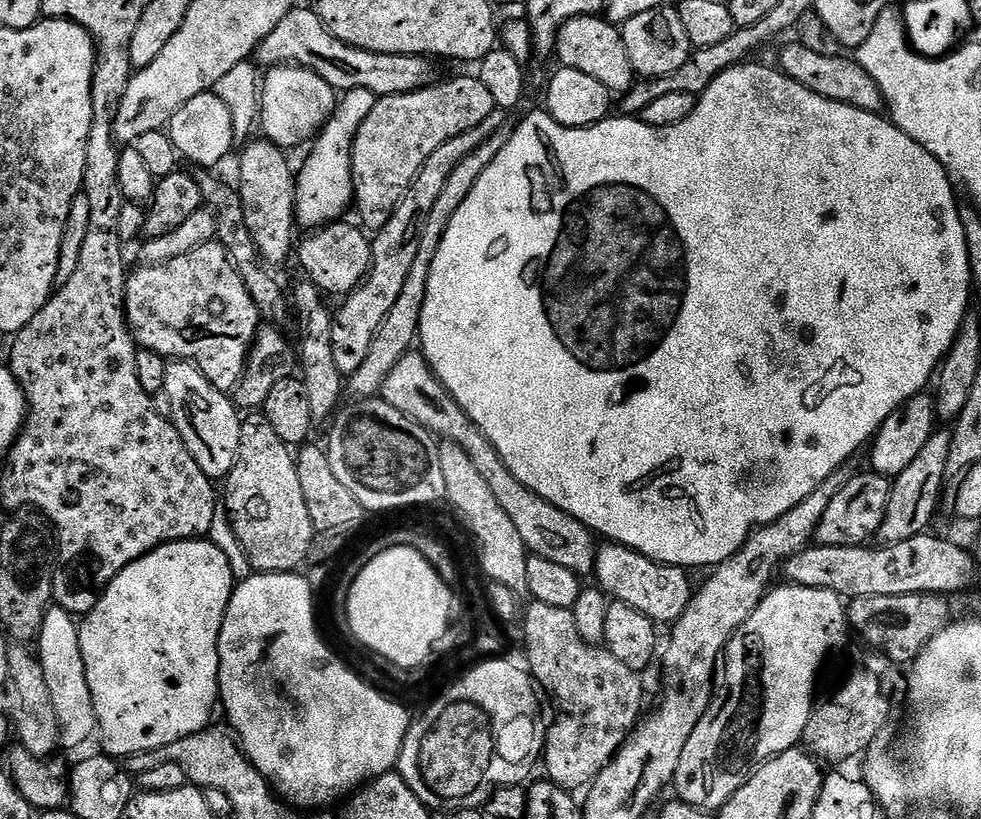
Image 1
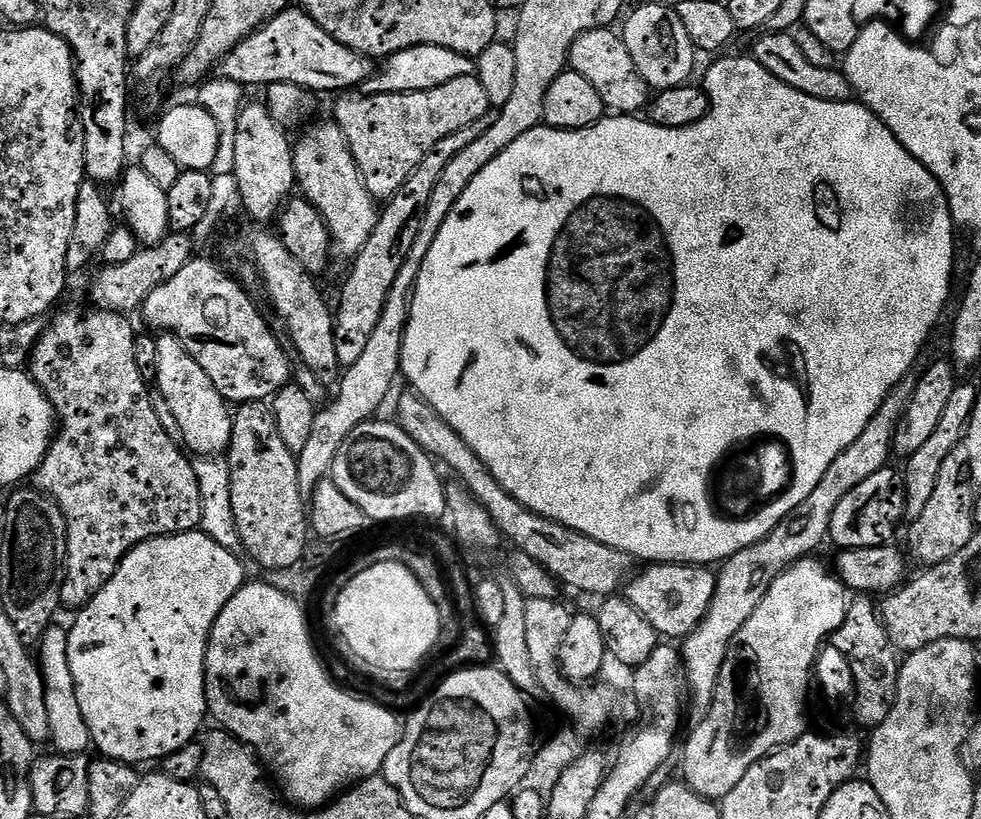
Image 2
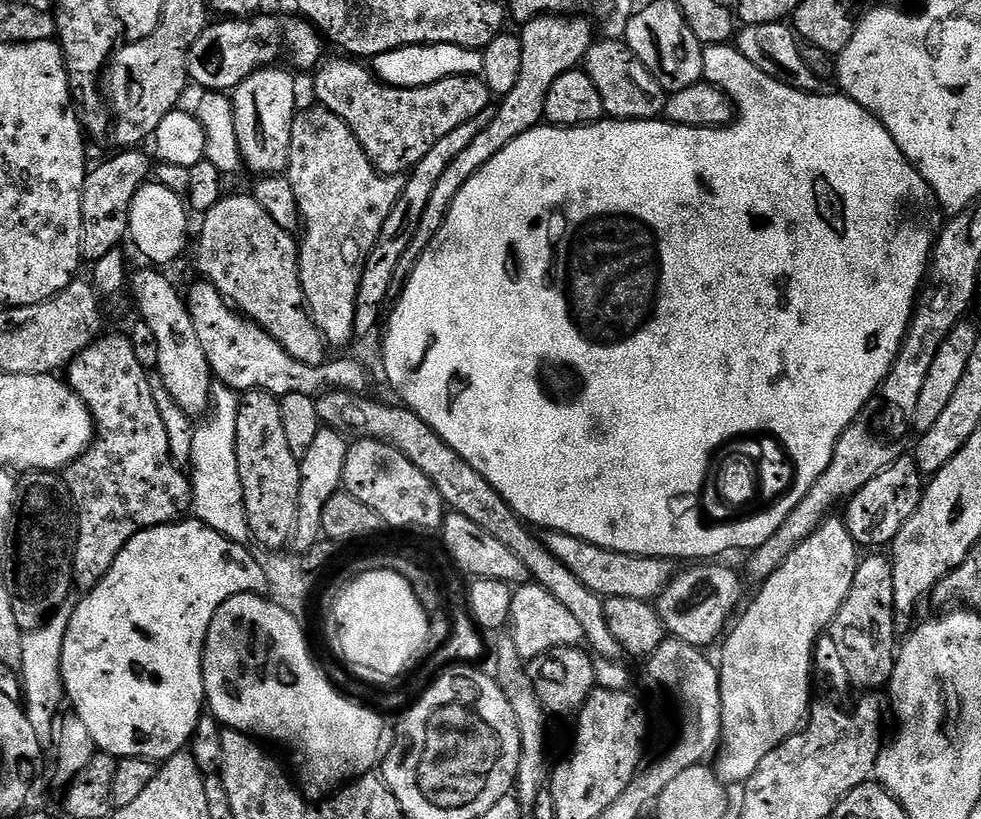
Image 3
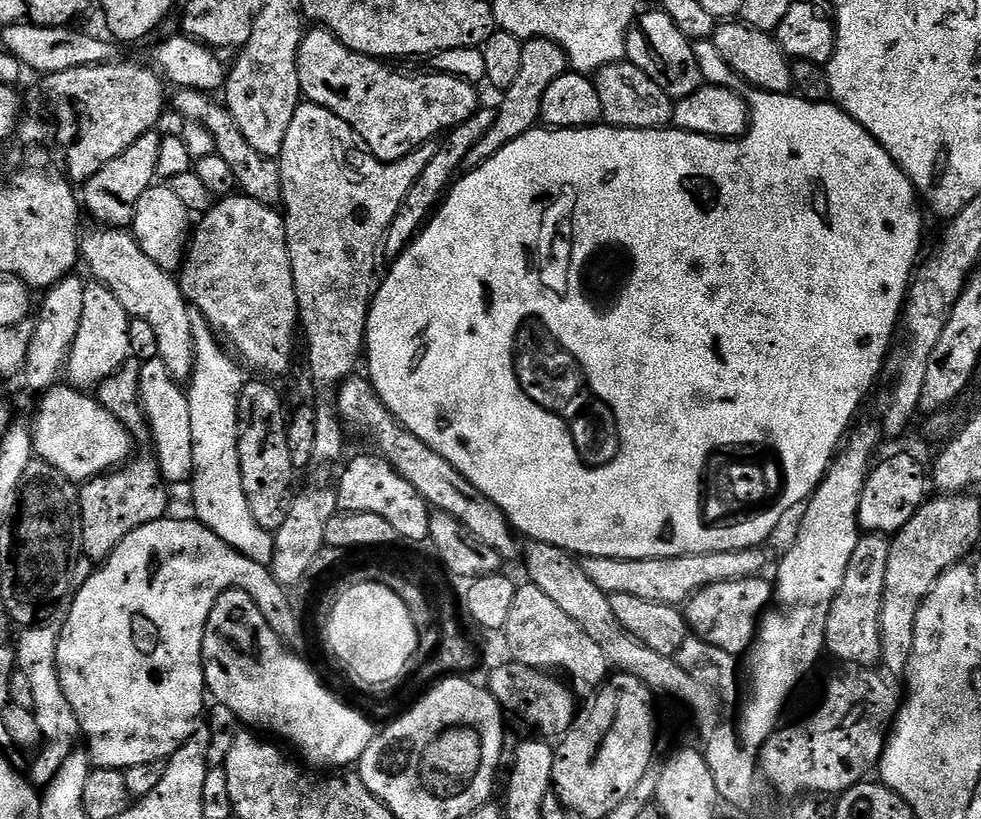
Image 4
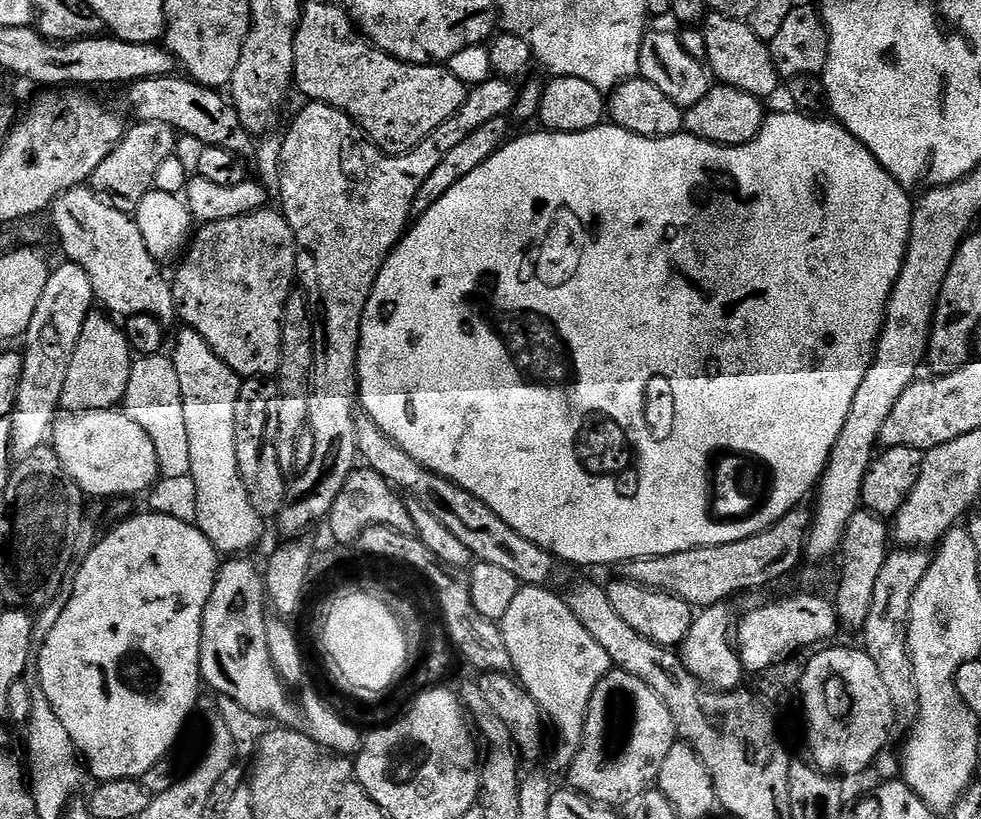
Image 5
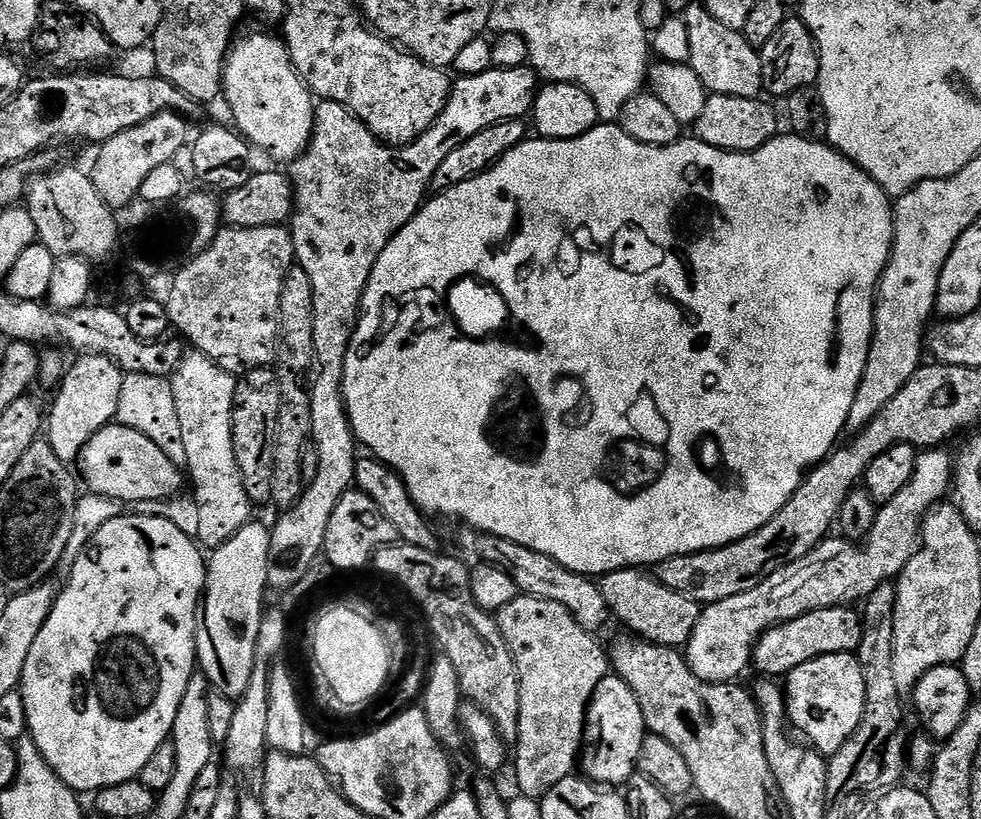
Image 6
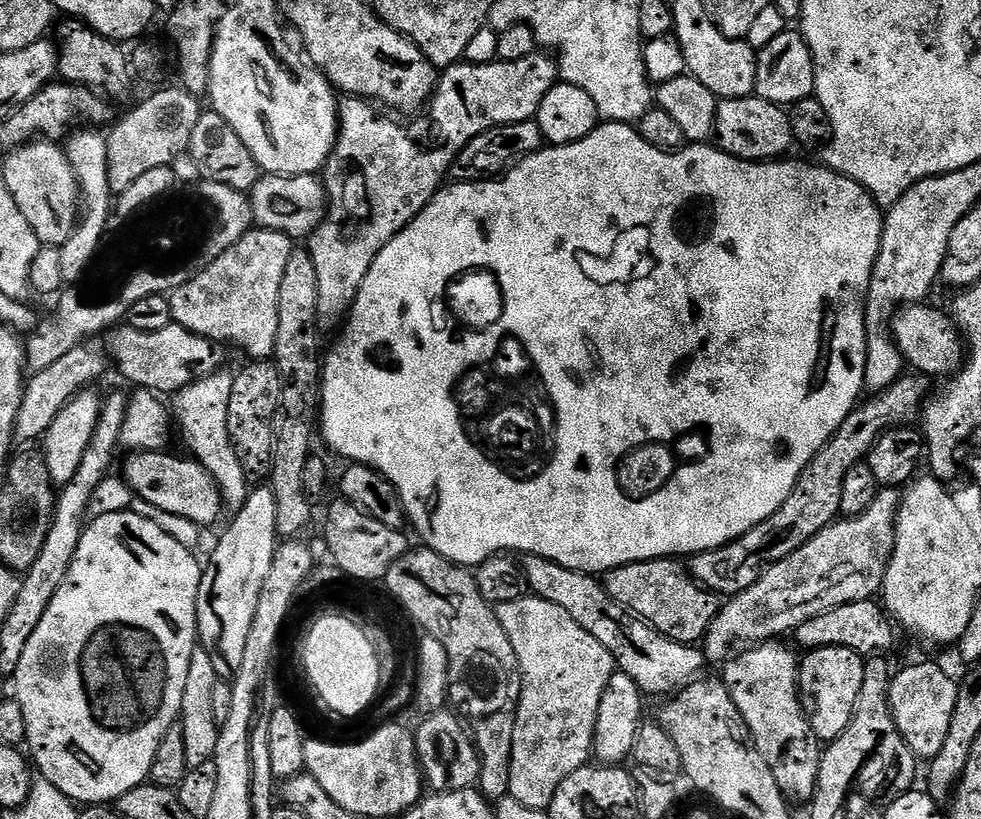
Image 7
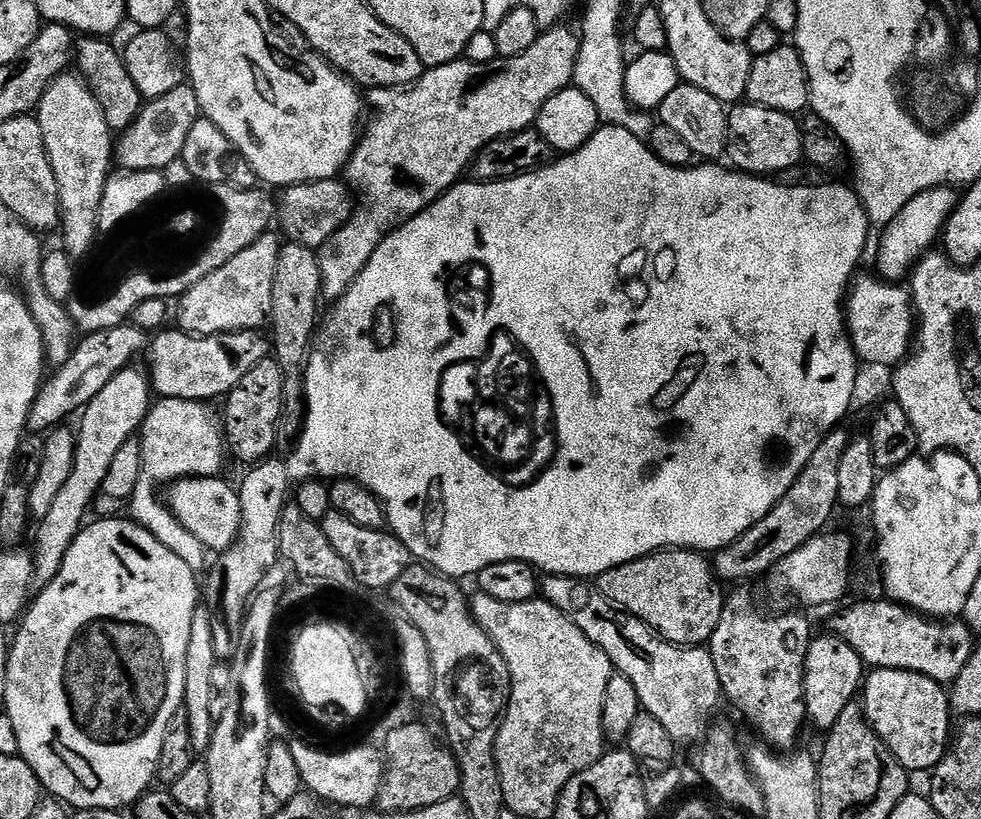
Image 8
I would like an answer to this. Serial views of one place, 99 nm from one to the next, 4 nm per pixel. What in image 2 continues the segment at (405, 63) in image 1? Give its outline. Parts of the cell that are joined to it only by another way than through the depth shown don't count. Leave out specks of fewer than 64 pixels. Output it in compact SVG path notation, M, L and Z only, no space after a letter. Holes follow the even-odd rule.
M289 6L238 42L238 46L220 61L218 72L223 79L236 80L245 86L290 82L313 94L321 94L359 89L360 84L373 76L372 64L373 57L342 46L342 42L326 34L326 30L322 30L322 26L318 26L303 8Z

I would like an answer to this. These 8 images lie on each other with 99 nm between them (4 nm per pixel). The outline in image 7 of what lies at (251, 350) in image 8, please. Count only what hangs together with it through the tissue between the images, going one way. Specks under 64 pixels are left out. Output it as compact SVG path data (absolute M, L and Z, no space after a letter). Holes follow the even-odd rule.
M180 324L166 326L166 330L143 332L127 326L117 326L107 333L107 355L116 368L137 389L147 389L155 394L181 392L186 386L211 376L221 367L216 357L217 345L212 341L186 330Z

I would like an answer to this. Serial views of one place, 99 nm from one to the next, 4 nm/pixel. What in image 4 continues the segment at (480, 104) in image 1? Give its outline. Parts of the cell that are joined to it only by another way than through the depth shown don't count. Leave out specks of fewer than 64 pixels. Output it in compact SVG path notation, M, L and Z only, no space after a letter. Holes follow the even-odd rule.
M319 26L305 31L304 41L296 52L296 61L303 99L338 114L342 122L355 130L361 145L385 162L406 158L423 144L431 144L451 132L478 111L477 89L467 80L443 74L407 76L404 72L395 72L392 66L375 56L363 56L350 50L333 32Z

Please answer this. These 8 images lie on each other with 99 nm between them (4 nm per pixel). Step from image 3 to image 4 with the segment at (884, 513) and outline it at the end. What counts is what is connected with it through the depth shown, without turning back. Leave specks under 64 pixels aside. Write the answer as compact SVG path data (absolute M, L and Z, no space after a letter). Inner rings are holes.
M904 452L878 464L869 471L864 483L862 502L858 506L858 520L865 533L895 534L903 530L906 522L910 522L910 518L914 518L916 511L924 505L930 492L930 476L926 468L924 472L923 466Z

